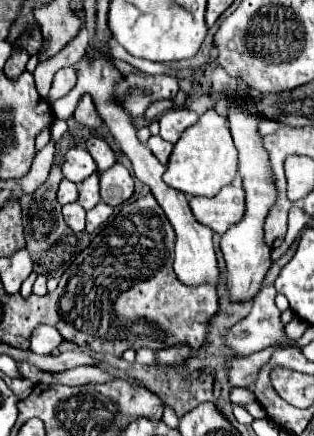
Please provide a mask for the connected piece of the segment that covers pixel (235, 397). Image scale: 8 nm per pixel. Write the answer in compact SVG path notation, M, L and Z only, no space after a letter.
M231 388L231 402L233 404L247 404L247 402L255 402L255 398L253 398L253 394L249 392L249 390L245 390L245 388Z

